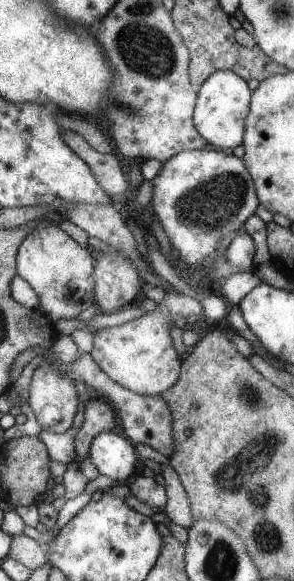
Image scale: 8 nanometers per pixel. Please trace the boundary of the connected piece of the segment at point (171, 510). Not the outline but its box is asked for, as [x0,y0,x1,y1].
[154,459,193,529]

